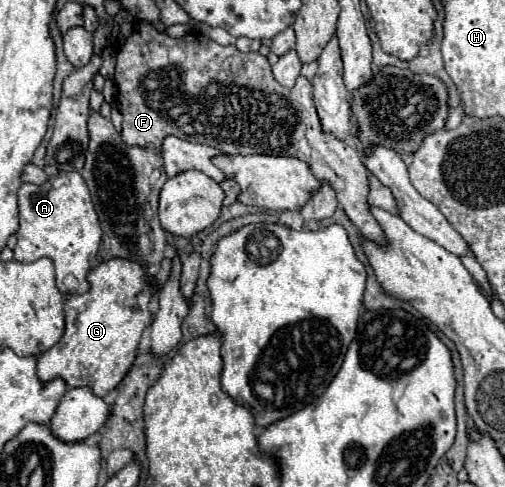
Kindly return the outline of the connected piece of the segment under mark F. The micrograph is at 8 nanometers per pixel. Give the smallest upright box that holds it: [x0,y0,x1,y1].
[117,22,383,244]

